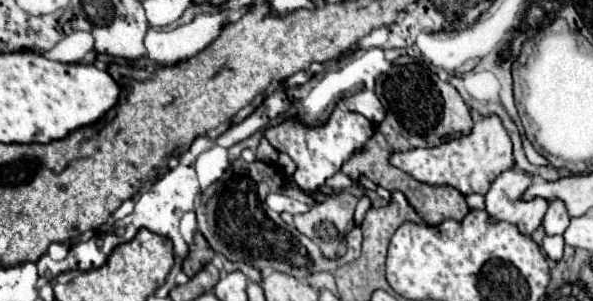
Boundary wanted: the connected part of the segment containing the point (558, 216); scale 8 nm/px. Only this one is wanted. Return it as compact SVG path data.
M550 202L548 204L548 212L542 220L542 228L546 232L546 236L554 236L554 234L564 234L564 230L568 228L568 212L564 210L562 202Z

